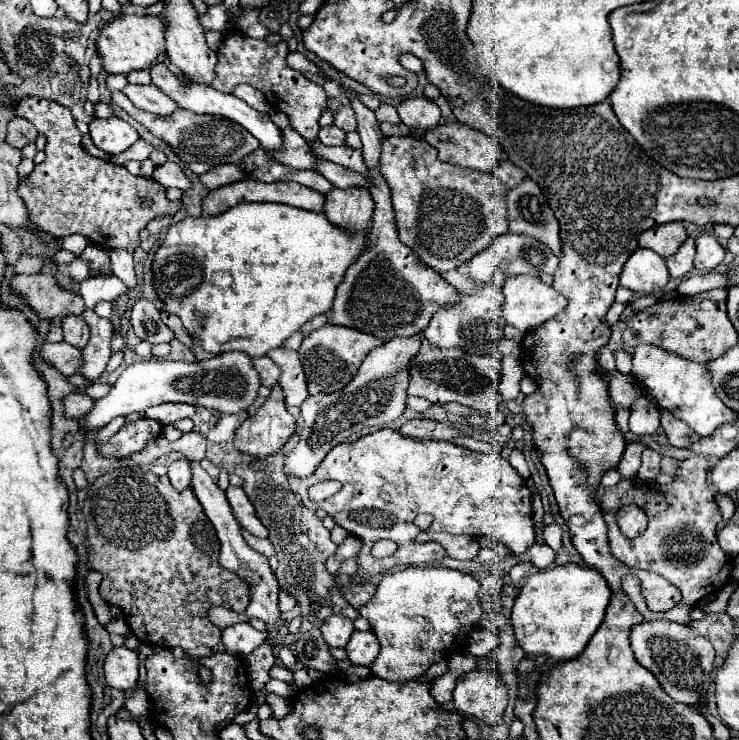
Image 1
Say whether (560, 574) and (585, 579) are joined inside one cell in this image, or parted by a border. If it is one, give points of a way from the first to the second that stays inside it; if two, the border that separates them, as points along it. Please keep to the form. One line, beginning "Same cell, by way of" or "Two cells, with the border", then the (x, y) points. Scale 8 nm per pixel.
Same cell, by way of (573, 579)

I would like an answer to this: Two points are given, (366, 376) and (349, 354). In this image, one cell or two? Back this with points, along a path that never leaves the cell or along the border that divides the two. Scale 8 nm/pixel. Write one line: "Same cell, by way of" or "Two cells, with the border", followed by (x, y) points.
Two cells, with the border (310, 396), (315, 397), (315, 395), (338, 393), (341, 391), (343, 387), (346, 387), (355, 378), (366, 354), (371, 349), (380, 347), (384, 342)

